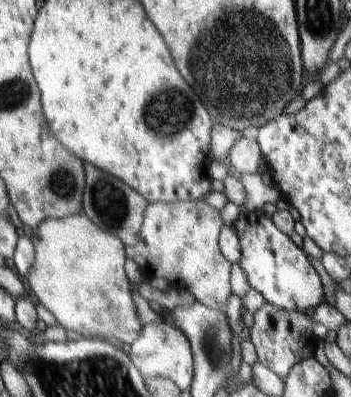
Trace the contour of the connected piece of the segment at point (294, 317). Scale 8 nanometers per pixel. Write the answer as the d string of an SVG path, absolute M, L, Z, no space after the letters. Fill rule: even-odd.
M264 303L260 309L253 313L254 325L250 328L250 340L254 344L257 353L257 361L264 367L273 371L282 381L288 377L288 373L294 365L302 363L308 357L314 357L317 338L314 335L312 312L300 309L278 309L271 303Z

